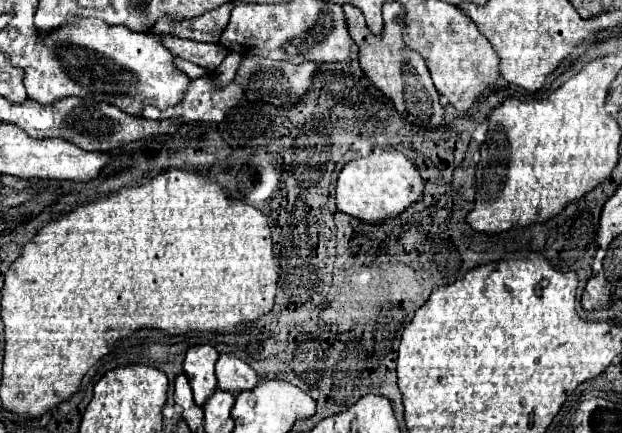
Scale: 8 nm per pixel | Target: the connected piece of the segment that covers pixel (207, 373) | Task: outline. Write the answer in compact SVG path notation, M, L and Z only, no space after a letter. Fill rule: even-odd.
M194 346L188 350L184 360L184 374L190 380L194 400L198 406L204 408L204 402L212 396L212 390L216 388L216 364L218 352L212 346Z

